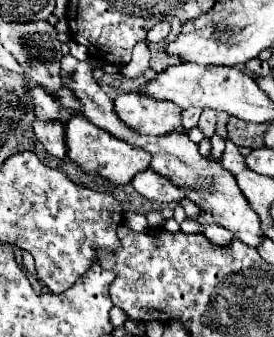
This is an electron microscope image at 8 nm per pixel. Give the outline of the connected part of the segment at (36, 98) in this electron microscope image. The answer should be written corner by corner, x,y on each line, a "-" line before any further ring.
26,85
26,93
30,95
30,101
34,105
34,113
38,119
60,119
62,117
62,107
38,85

